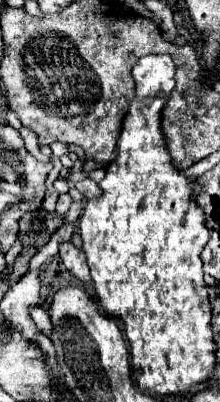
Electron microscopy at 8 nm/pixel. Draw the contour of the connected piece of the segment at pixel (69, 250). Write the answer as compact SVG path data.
M64 241L60 245L60 257L62 257L62 263L66 265L66 269L78 277L78 281L82 281L82 283L90 281L90 269L86 263L84 251L74 247L72 241Z

